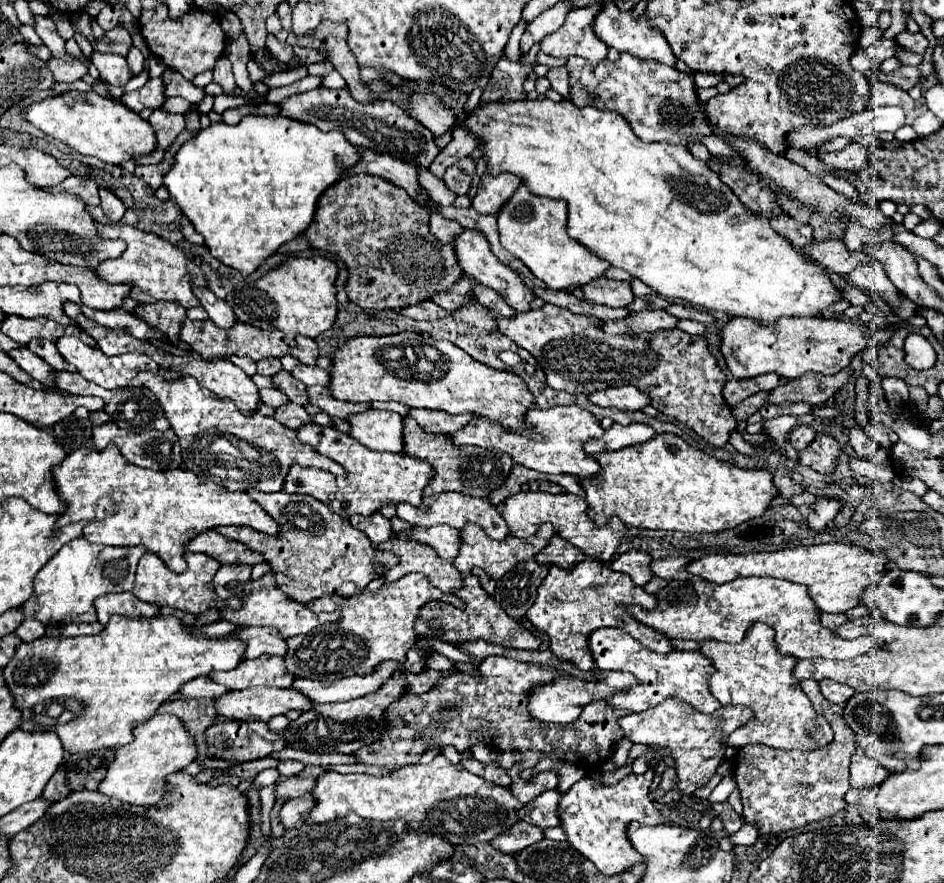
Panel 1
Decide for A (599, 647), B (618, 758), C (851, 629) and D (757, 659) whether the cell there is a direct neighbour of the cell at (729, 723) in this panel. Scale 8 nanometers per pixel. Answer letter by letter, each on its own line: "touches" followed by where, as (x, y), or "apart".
A: touches (680, 700)
B: touches (629, 739)
C: apart
D: touches (743, 724)

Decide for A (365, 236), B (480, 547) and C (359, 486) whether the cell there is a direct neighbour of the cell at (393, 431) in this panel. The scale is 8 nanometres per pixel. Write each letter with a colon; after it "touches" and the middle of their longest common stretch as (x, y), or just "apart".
A: apart
B: apart
C: touches (371, 448)

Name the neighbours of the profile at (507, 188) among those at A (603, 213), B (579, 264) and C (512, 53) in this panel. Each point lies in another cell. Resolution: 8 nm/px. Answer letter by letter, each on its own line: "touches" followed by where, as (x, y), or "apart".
A: touches (505, 171)
B: touches (509, 198)
C: apart

